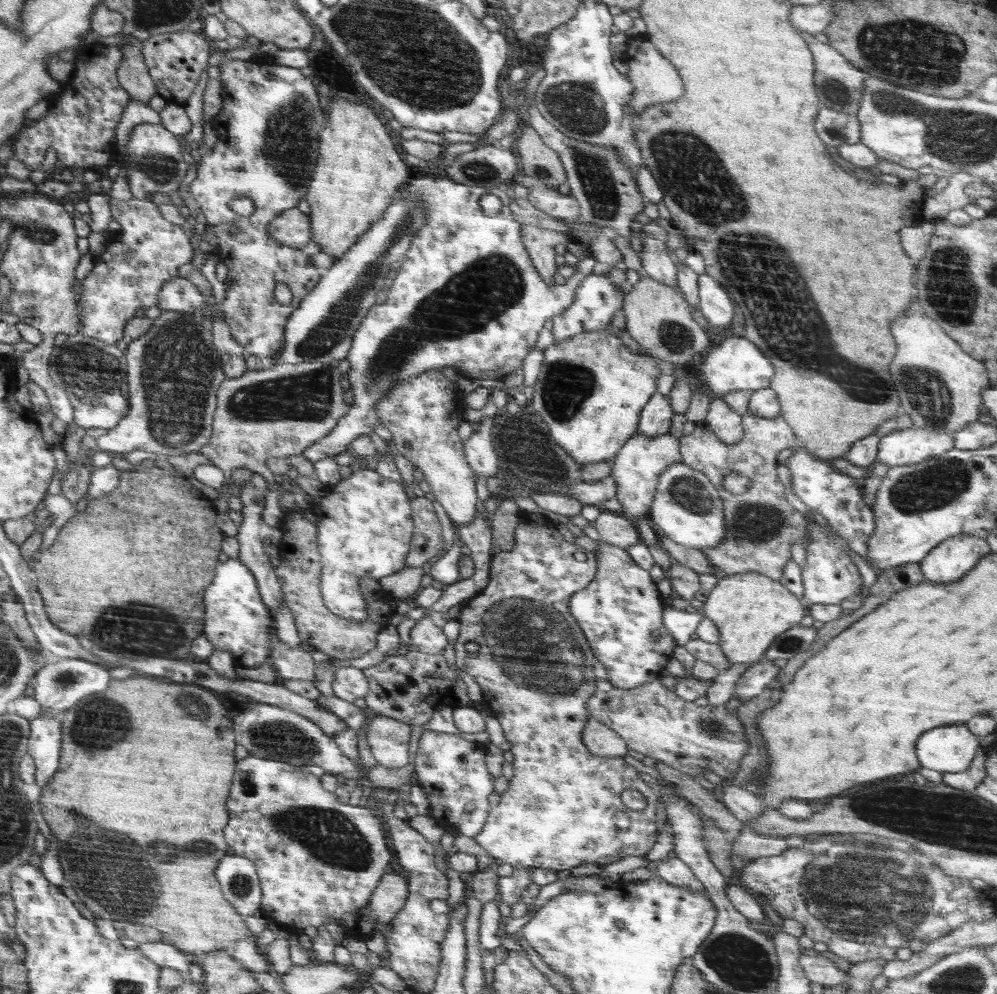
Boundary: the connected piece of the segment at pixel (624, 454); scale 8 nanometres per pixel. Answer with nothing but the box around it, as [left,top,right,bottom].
[610,432,682,521]

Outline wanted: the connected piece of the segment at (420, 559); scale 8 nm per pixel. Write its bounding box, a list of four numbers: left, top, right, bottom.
[405,497,444,569]

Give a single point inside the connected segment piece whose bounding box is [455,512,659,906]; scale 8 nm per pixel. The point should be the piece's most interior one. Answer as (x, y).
(534, 667)

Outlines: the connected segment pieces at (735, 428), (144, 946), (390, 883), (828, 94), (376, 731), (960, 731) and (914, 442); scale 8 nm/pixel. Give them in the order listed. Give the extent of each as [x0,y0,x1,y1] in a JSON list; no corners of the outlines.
[[704,397,744,444],[139,940,194,973],[370,871,409,930],[802,33,865,117],[367,715,413,768],[916,725,981,773],[875,426,954,467]]

